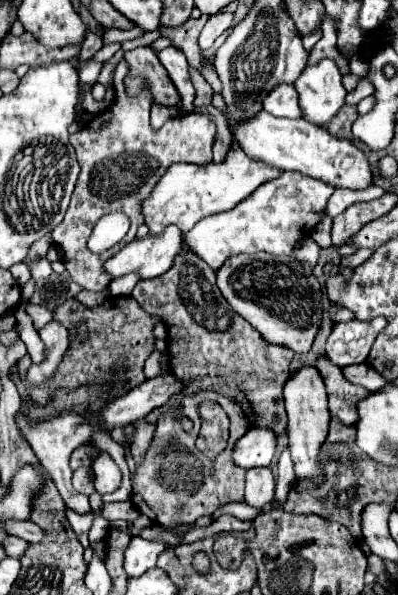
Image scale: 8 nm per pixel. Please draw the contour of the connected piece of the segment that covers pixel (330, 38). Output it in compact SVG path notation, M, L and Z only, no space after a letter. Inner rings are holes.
M325 17L325 21L321 23L323 37L319 39L319 43L317 43L317 45L313 47L313 51L309 53L309 63L315 63L315 61L319 61L319 59L323 59L323 57L331 57L331 59L335 59L335 61L339 63L341 73L343 73L343 75L347 75L347 73L351 73L351 69L349 69L349 61L347 61L347 59L343 59L343 55L339 55L339 53L337 53L337 49L335 49L335 45L337 45L335 25L337 25L337 21L335 21L335 19Z

